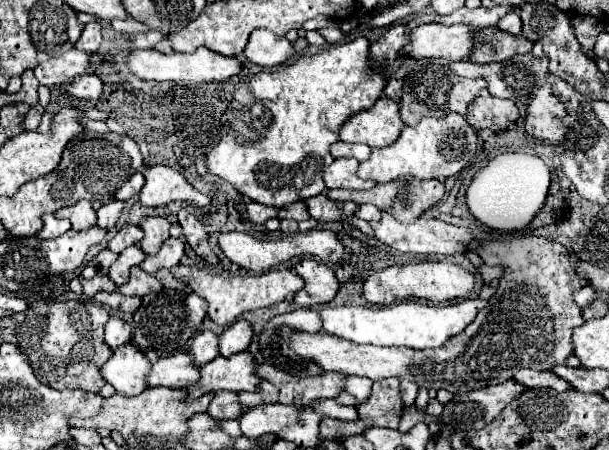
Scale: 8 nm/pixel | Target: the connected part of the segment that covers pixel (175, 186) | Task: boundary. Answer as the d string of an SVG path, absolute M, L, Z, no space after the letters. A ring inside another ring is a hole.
M154 165L144 171L146 183L140 191L140 203L144 207L158 207L170 201L190 201L198 207L210 205L210 197L198 193L176 169Z

